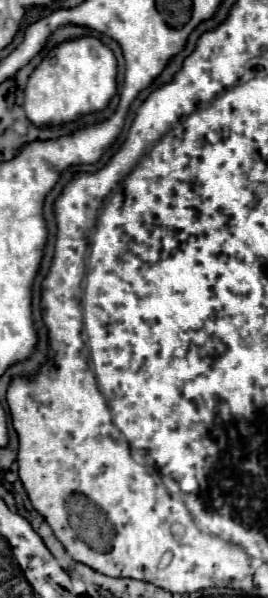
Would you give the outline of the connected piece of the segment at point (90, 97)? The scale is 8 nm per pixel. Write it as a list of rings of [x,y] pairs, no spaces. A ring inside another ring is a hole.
[[[84,37],[58,45],[34,69],[26,85],[24,111],[28,121],[38,129],[62,127],[66,123],[78,121],[80,115],[106,109],[114,95],[116,95],[116,57],[102,41],[94,37]]]

